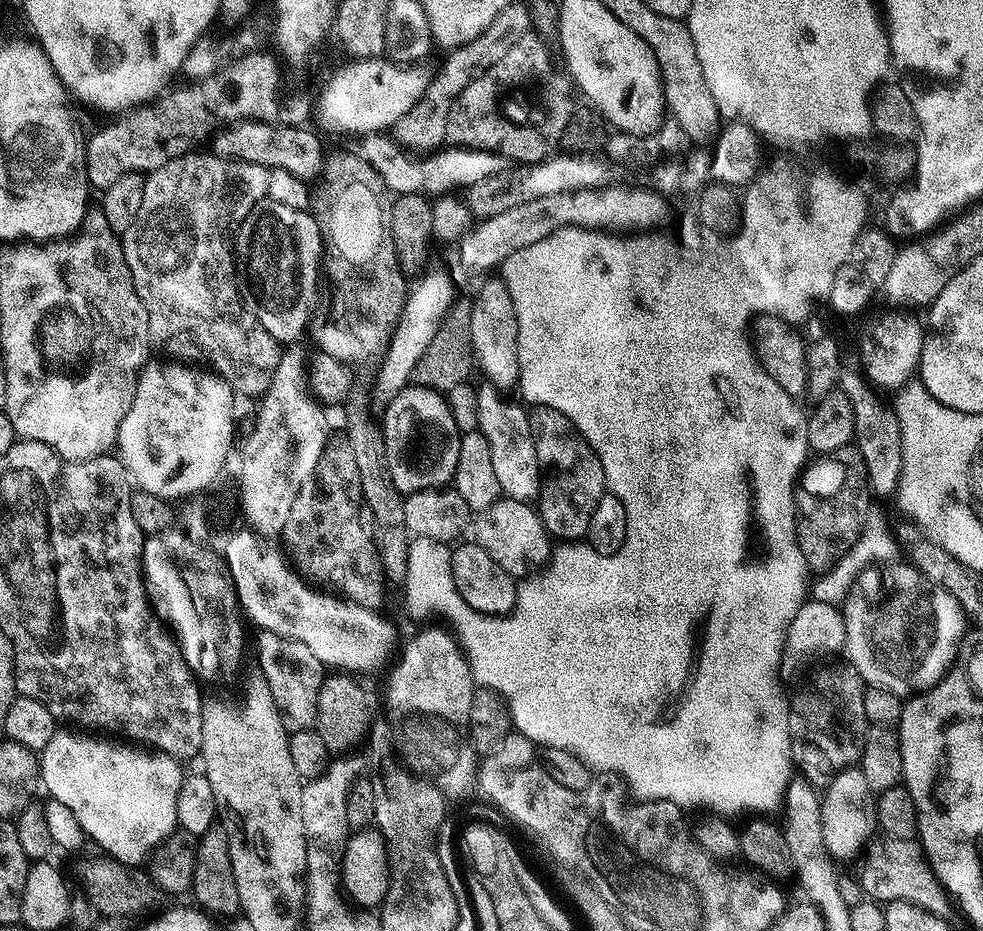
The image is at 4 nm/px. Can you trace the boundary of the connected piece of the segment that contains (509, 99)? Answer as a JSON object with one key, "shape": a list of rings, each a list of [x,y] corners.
{"shape":[[[536,34],[523,36],[514,50],[506,54],[506,58],[502,58],[479,76],[474,76],[464,87],[462,94],[453,102],[448,119],[448,140],[453,145],[462,149],[498,150],[505,160],[521,160],[524,166],[535,166],[549,159],[561,147],[574,107],[563,78],[552,65],[552,56],[548,53],[547,46],[539,38],[541,39]]]}

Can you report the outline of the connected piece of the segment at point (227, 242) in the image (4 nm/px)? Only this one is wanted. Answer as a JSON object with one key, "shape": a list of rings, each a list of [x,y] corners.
{"shape":[[[204,150],[188,152],[184,156],[174,158],[174,162],[166,162],[166,166],[147,173],[142,198],[142,210],[138,210],[138,218],[134,218],[134,226],[130,226],[130,230],[122,233],[126,266],[132,275],[134,290],[138,294],[138,298],[142,298],[142,306],[146,306],[148,338],[151,347],[155,351],[157,348],[158,351],[165,352],[165,354],[160,354],[176,362],[199,362],[201,365],[211,366],[216,375],[228,381],[228,385],[239,393],[241,397],[256,396],[255,398],[260,398],[268,391],[268,387],[274,378],[276,367],[280,361],[282,345],[279,340],[274,339],[264,329],[262,322],[258,322],[258,318],[254,318],[254,314],[248,311],[248,307],[244,304],[244,299],[240,296],[236,256],[234,255],[234,237],[237,235],[240,223],[251,214],[253,208],[261,200],[267,197],[269,169],[264,168],[262,165],[251,164],[248,161],[220,157],[208,150],[207,152],[200,151]]]}

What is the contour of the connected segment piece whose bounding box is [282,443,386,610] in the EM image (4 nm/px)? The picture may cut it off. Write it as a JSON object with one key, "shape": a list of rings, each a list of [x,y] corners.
{"shape":[[[333,443],[325,451],[318,467],[318,477],[320,476],[320,484],[324,487],[324,493],[314,497],[313,500],[297,498],[294,502],[290,510],[290,518],[284,527],[282,548],[292,567],[304,577],[305,581],[316,586],[323,586],[351,600],[354,604],[376,610],[381,607],[379,604],[384,600],[384,582],[386,583],[384,563],[380,559],[379,550],[376,549],[375,539],[370,535],[369,529],[368,532],[364,529],[364,524],[360,521],[360,508],[362,512],[360,474],[352,457],[352,449],[343,443],[340,444]]]}

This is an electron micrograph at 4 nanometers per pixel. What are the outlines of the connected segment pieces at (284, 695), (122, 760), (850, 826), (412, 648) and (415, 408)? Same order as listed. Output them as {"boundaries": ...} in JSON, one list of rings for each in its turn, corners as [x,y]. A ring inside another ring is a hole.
{"boundaries":[[[[261,631],[259,635],[260,668],[258,670],[264,677],[265,683],[270,686],[270,694],[274,698],[277,710],[280,711],[281,716],[284,718],[285,725],[292,730],[312,728],[316,723],[318,700],[320,698],[320,691],[324,685],[326,665],[310,651],[310,646],[306,646],[302,642],[294,642],[290,638],[282,638],[273,632]]],[[[72,730],[56,731],[54,738],[50,738],[50,746],[46,746],[38,756],[43,791],[45,788],[51,799],[62,802],[62,806],[67,806],[74,813],[74,818],[78,818],[78,826],[82,826],[85,837],[91,843],[93,840],[104,851],[101,853],[125,866],[140,863],[143,865],[156,845],[177,831],[178,790],[184,781],[185,769],[180,769],[183,768],[181,761],[175,756],[167,756],[164,752],[145,750],[143,747],[129,746],[124,742],[111,744],[108,741],[111,739],[95,740],[92,736],[95,735],[77,734]]],[[[858,766],[839,769],[836,776],[828,784],[828,789],[823,789],[820,817],[822,818],[822,838],[826,842],[828,852],[832,859],[837,862],[852,860],[872,840],[872,835],[877,835],[878,825],[876,822],[877,793],[873,792],[870,782],[866,782],[866,774]]],[[[443,627],[418,633],[404,648],[398,664],[391,672],[386,692],[391,710],[398,720],[415,714],[438,716],[457,728],[467,727],[476,683],[468,660],[455,637]]],[[[412,384],[404,387],[382,414],[390,478],[400,493],[442,488],[455,481],[462,430],[456,425],[445,393]]]]}

